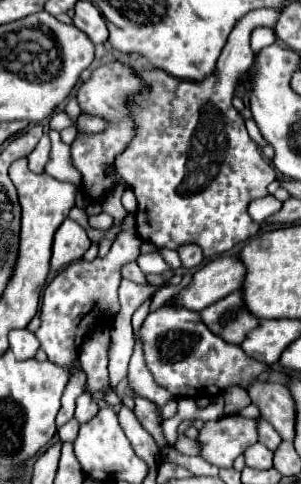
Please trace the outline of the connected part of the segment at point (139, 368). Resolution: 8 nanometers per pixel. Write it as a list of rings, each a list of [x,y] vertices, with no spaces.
[[[137,341],[135,345],[135,351],[133,351],[133,357],[131,357],[131,363],[129,363],[129,373],[127,373],[127,381],[129,381],[129,387],[135,395],[143,397],[143,399],[149,399],[153,403],[157,403],[159,407],[163,407],[171,397],[171,393],[163,387],[159,387],[153,379],[153,375],[147,371],[145,367],[145,361],[143,361],[143,349],[141,349],[141,343]]]

